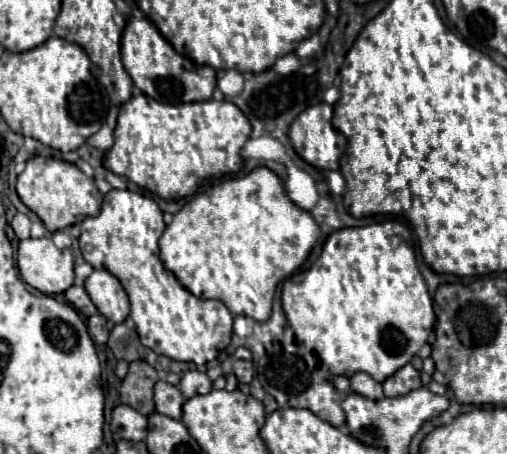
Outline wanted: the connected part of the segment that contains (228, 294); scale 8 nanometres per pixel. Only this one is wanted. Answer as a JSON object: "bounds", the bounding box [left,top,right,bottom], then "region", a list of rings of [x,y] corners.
{"bounds":[160,166,320,320],"region":[[[266,166],[254,168],[242,178],[224,180],[206,192],[192,196],[166,226],[160,238],[160,258],[164,266],[190,290],[196,298],[214,298],[226,304],[232,316],[250,316],[266,320],[272,310],[276,284],[298,270],[314,244],[320,238],[320,228],[310,212],[300,210],[284,192],[282,180]]]}

